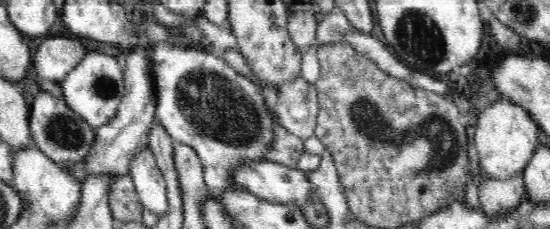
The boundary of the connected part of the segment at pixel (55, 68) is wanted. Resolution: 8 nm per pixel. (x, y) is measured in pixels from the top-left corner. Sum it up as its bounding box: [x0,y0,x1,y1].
[32,37,89,83]

